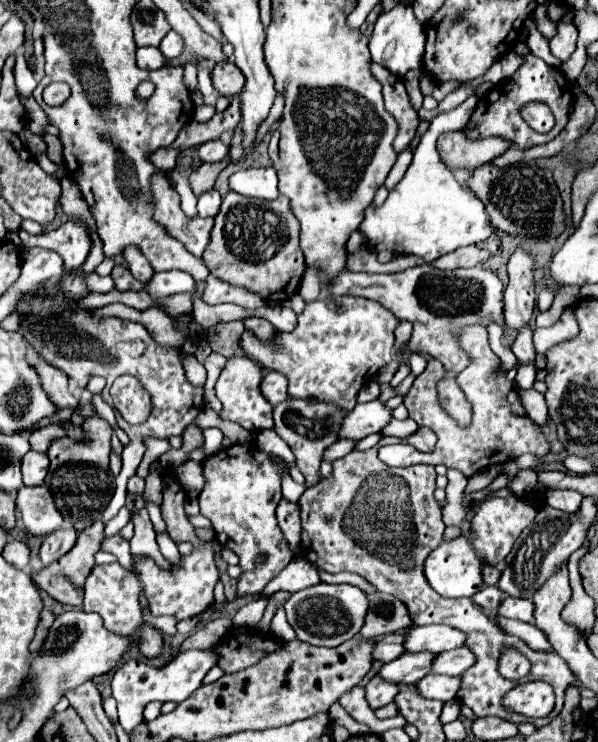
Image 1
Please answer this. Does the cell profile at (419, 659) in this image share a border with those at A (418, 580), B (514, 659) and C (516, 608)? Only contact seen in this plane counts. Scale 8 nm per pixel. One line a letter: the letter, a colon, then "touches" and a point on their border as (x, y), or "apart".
A: apart
B: apart
C: apart

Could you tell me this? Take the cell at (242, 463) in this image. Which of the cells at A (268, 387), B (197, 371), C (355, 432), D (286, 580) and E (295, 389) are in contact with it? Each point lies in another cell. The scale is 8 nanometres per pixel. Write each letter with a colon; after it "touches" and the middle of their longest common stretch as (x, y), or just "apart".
A: apart
B: apart
C: apart
D: touches (275, 575)
E: apart

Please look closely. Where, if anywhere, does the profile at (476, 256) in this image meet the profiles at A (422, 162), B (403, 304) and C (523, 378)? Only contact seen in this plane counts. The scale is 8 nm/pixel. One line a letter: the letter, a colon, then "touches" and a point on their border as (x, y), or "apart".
A: touches (453, 251)
B: touches (452, 269)
C: apart

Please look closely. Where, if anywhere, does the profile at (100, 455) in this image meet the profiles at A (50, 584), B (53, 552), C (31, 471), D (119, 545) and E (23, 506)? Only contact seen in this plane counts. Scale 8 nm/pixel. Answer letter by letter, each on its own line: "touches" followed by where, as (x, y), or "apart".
A: touches (90, 525)
B: touches (72, 527)
C: touches (47, 467)
D: apart
E: touches (54, 504)

